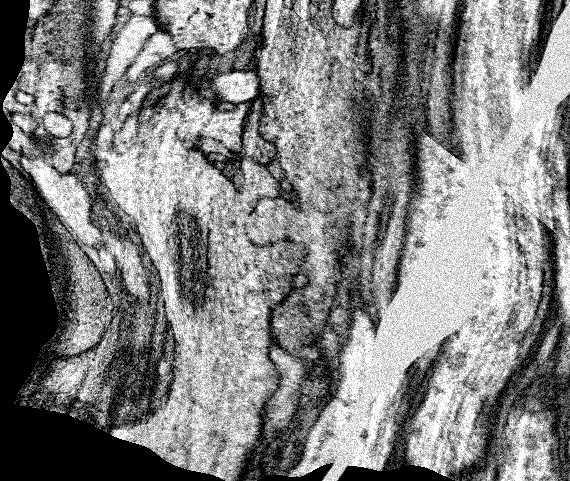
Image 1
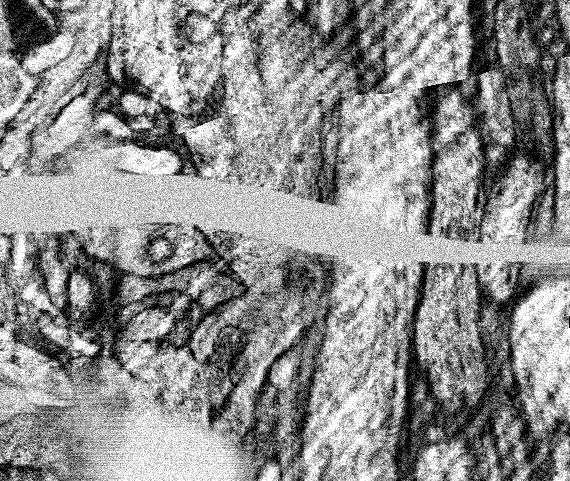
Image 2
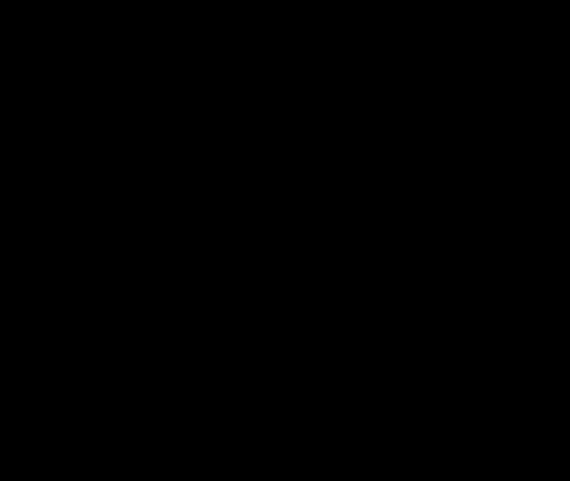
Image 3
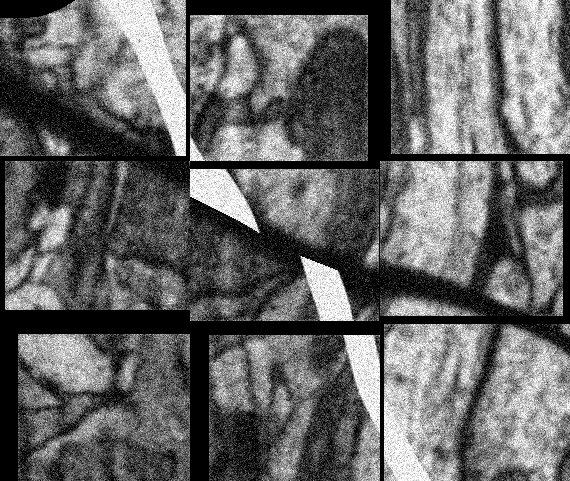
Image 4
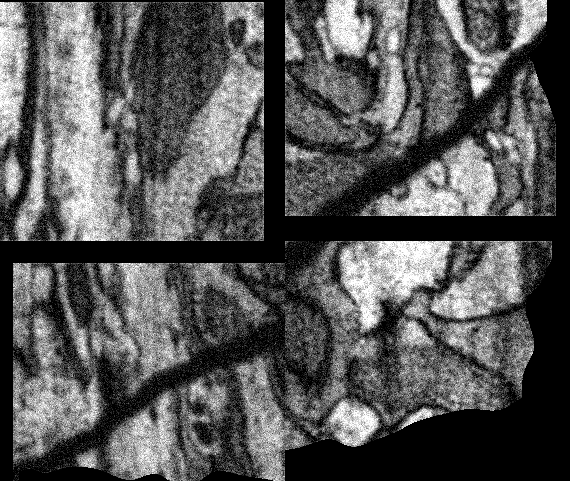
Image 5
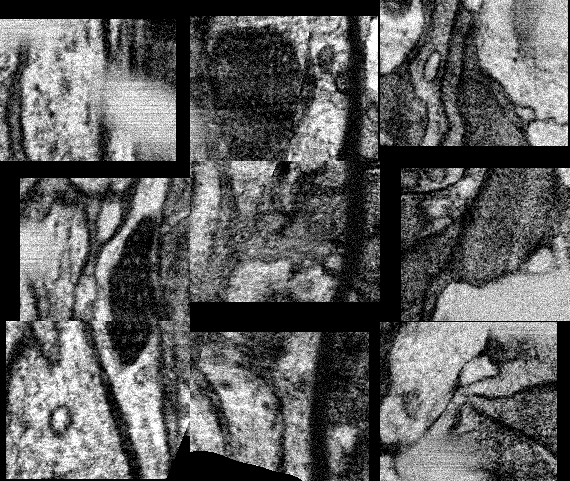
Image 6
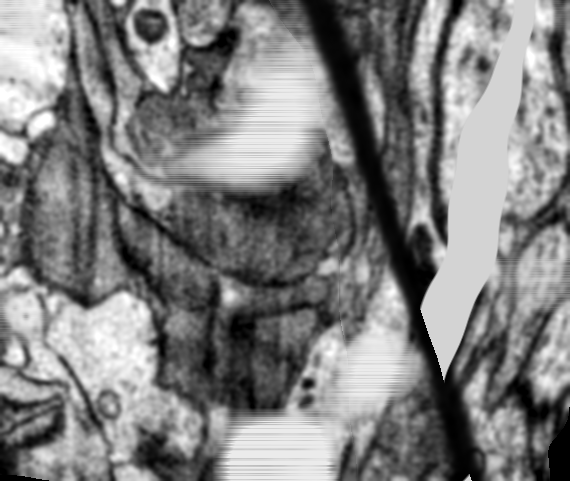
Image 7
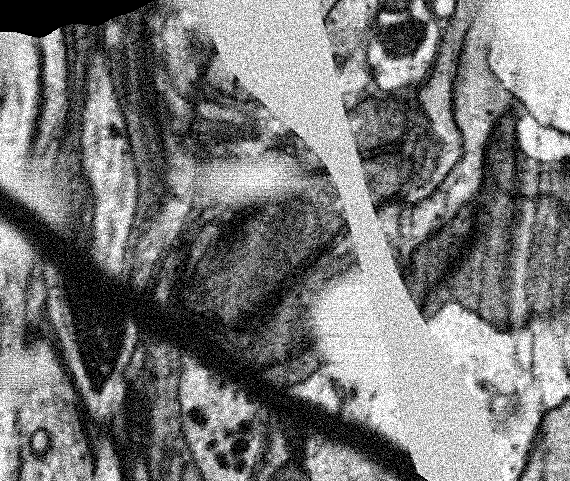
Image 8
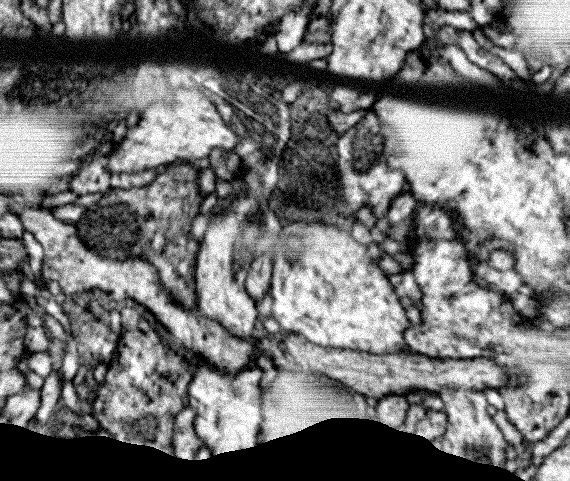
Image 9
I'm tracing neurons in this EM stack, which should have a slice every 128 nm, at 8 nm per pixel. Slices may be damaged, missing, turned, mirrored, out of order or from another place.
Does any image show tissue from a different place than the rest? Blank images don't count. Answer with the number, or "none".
9

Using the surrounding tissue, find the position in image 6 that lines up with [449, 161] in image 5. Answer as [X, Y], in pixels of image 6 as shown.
[534, 256]

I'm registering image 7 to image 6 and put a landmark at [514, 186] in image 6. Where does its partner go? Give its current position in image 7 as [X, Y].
[78, 170]

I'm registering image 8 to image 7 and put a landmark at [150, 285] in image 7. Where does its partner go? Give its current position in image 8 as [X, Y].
[429, 302]

